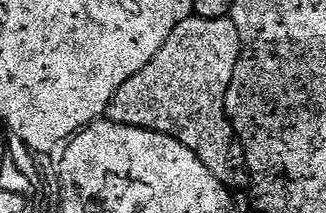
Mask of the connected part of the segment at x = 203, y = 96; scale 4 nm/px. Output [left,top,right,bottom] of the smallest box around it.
[107,16,250,192]

